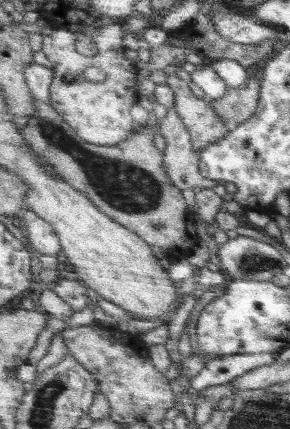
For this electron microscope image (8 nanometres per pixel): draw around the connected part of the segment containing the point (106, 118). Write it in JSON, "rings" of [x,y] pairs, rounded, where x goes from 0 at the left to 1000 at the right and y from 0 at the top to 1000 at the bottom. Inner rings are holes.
{"rings":[[[414,56],[369,58],[348,70],[303,68],[303,84],[331,91],[331,128],[297,133],[262,119],[269,77],[197,65],[172,82],[145,86],[141,121],[183,152],[183,186],[169,200],[176,240],[169,247],[203,266],[245,301],[259,301],[293,329],[328,338],[397,338],[434,326],[455,310],[466,282],[448,256],[472,242],[479,217],[466,207],[476,175],[469,149],[431,135],[428,91],[438,68]],[[300,156],[328,156],[369,172],[362,189],[314,193],[279,182]]]}

